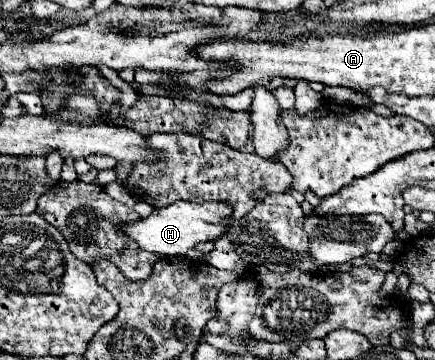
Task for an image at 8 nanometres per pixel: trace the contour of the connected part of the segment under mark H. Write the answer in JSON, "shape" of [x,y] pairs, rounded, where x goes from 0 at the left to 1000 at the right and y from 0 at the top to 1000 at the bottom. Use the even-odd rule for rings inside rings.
{"shape":[[[402,561],[393,572],[352,583],[343,606],[278,622],[274,633],[324,694],[338,694],[338,700],[352,700],[366,711],[421,711],[448,678],[513,656],[517,650],[513,606],[526,594],[531,594],[531,578],[522,578],[522,567],[513,567],[513,561],[467,561],[467,567]]]}

